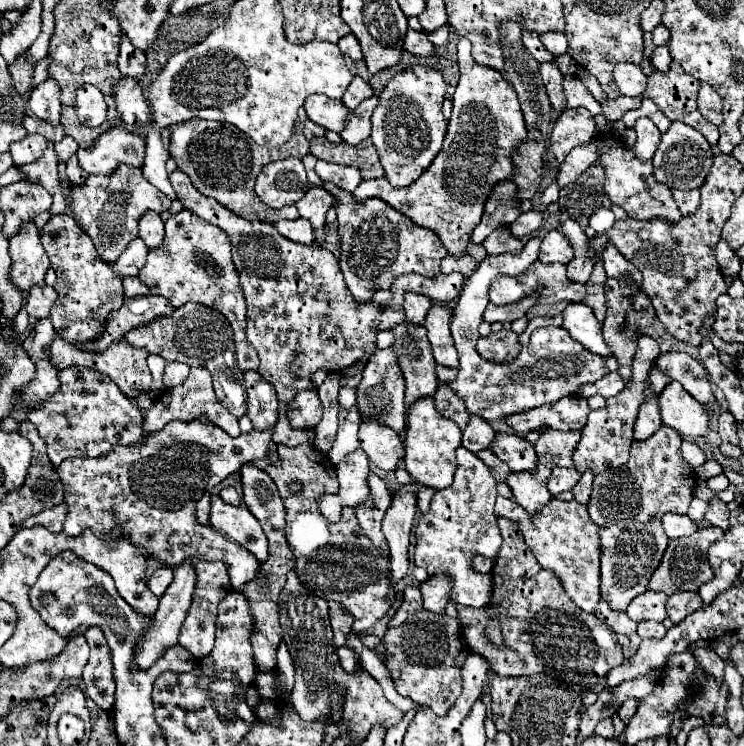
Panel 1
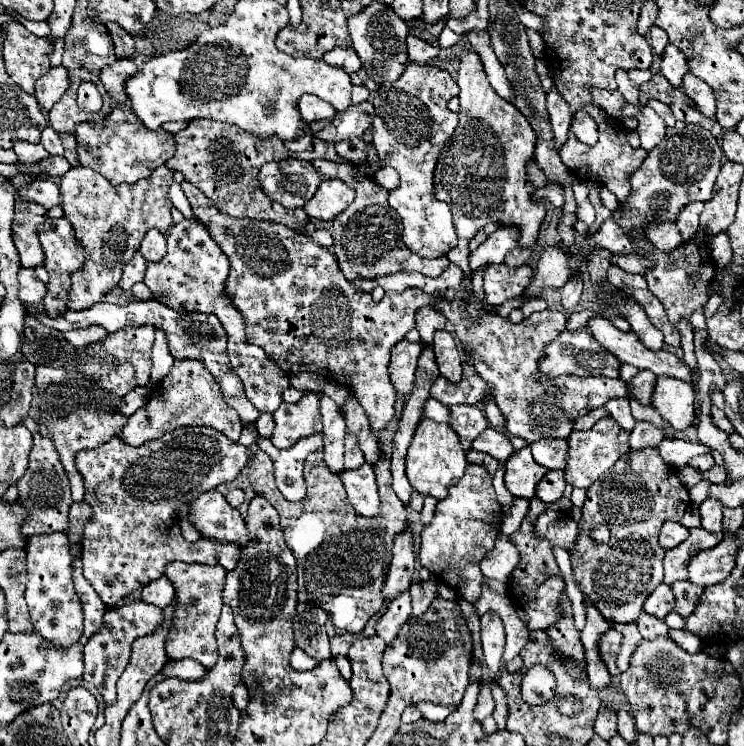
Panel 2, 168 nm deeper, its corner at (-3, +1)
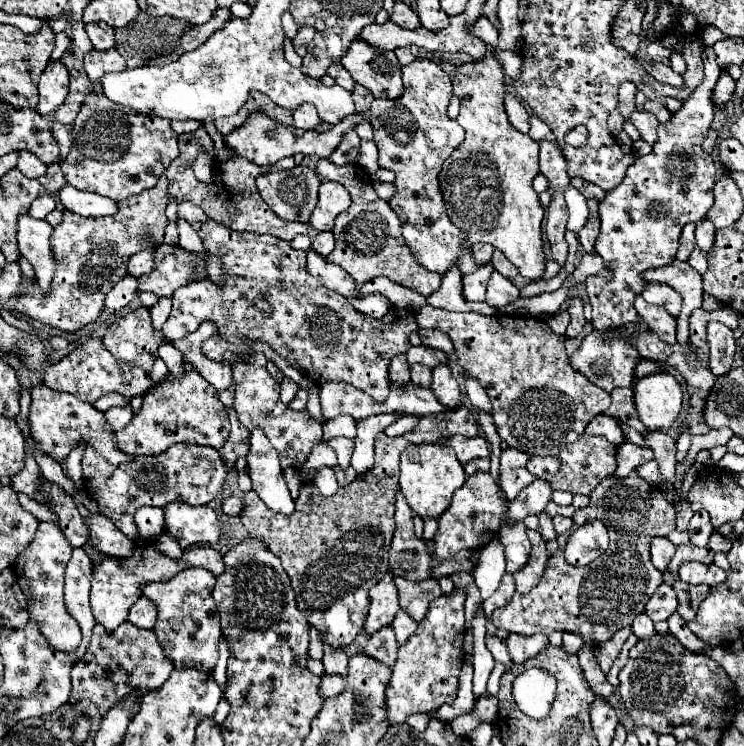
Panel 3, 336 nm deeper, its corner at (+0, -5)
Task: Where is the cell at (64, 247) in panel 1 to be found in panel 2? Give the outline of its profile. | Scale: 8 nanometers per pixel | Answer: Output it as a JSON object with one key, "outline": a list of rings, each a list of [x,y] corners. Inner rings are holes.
{"outline":[[[64,217],[46,219],[44,223],[38,225],[36,233],[40,237],[40,245],[42,245],[42,251],[44,251],[44,267],[46,267],[48,275],[50,275],[50,281],[46,283],[48,285],[48,293],[46,293],[42,303],[44,303],[46,315],[60,317],[60,313],[66,311],[64,309],[64,301],[66,301],[68,289],[70,289],[70,275],[80,265],[84,265],[84,255],[82,255],[80,245],[76,245],[76,237],[72,235],[72,225],[68,225],[68,221]]]}

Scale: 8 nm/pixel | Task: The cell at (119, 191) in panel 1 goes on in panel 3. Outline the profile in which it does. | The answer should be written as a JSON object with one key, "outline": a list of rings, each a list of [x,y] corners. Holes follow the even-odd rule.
{"outline":[[[163,175],[155,187],[119,201],[115,215],[81,217],[69,209],[63,209],[63,221],[55,227],[51,237],[53,257],[57,263],[51,295],[43,295],[39,285],[33,283],[19,293],[13,309],[69,333],[85,327],[87,323],[93,323],[103,311],[107,293],[127,275],[125,267],[129,257],[137,251],[157,249],[163,245],[165,227],[169,223],[165,217],[167,203],[169,181]]]}

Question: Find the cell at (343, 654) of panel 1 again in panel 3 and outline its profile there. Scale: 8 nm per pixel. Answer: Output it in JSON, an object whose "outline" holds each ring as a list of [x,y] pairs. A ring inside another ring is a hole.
{"outline":[[[325,675],[321,681],[321,695],[335,697],[345,689],[345,677],[343,675]]]}

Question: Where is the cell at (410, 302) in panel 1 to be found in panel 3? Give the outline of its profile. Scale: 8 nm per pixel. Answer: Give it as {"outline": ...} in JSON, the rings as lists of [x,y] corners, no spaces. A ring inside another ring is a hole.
{"outline":[[[419,329],[419,337],[425,347],[439,349],[443,353],[453,353],[453,341],[439,329]]]}

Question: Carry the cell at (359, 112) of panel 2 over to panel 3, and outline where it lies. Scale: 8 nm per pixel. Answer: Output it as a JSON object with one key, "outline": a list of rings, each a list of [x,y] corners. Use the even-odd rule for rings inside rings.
{"outline":[[[255,113],[251,115],[253,119],[249,119],[243,127],[235,129],[231,135],[225,137],[225,143],[235,149],[241,157],[257,163],[257,165],[263,165],[263,167],[269,167],[269,165],[275,165],[279,159],[283,157],[291,157],[295,153],[303,153],[303,155],[317,155],[317,157],[329,157],[331,151],[341,143],[341,139],[345,137],[345,133],[353,131],[365,117],[361,113],[353,113],[353,115],[347,115],[345,119],[341,119],[337,125],[333,125],[333,129],[325,131],[325,133],[317,133],[317,131],[303,131],[303,129],[297,129],[297,127],[287,127],[287,125],[281,125],[273,119],[269,119],[267,115],[263,113]]]}

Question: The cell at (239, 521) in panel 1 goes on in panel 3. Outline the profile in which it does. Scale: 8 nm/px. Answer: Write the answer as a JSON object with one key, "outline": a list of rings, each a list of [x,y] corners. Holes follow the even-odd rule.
{"outline":[[[181,501],[165,507],[165,527],[183,549],[197,543],[213,545],[223,533],[219,517],[209,505],[191,507]]]}

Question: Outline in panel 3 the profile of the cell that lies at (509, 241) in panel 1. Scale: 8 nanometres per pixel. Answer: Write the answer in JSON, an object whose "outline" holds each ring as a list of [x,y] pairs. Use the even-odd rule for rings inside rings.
{"outline":[[[495,251],[493,253],[493,265],[495,265],[495,269],[501,273],[501,275],[505,275],[507,279],[513,279],[519,271],[505,259],[505,255],[501,255],[501,251]]]}

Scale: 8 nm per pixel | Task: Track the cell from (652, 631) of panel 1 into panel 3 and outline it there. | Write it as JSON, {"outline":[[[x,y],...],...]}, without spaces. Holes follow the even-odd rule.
{"outline":[[[641,613],[641,615],[637,615],[637,617],[635,617],[635,621],[633,621],[631,629],[633,629],[633,633],[635,633],[639,639],[653,637],[653,635],[657,633],[657,631],[655,631],[655,627],[653,627],[653,621],[651,621],[645,613]]]}

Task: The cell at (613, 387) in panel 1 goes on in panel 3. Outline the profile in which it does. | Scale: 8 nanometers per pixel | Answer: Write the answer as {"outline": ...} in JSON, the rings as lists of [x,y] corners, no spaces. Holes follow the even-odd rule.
{"outline":[[[423,305],[417,311],[417,323],[425,329],[441,329],[451,337],[461,369],[485,387],[491,401],[492,419],[497,433],[513,449],[529,455],[559,455],[559,451],[565,445],[577,441],[577,437],[585,431],[585,425],[593,417],[603,413],[605,407],[609,407],[611,403],[607,391],[593,385],[589,379],[585,379],[585,375],[577,373],[569,365],[565,353],[565,337],[553,335],[543,319],[529,315],[501,315],[499,319],[495,315],[485,317],[477,313],[451,313],[431,305]]]}

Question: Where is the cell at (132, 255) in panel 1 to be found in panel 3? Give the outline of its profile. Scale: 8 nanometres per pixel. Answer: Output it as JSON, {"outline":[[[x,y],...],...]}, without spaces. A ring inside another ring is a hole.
{"outline":[[[125,275],[125,279],[121,279],[121,283],[113,287],[113,291],[109,291],[105,299],[105,311],[113,313],[113,311],[123,309],[125,305],[133,301],[135,293],[137,293],[137,279],[133,279],[133,275]]]}

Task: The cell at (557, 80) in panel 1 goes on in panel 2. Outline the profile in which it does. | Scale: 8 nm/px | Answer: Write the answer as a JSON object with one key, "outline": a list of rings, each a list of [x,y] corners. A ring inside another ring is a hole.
{"outline":[[[554,89],[546,97],[546,109],[548,109],[548,117],[550,117],[550,127],[554,133],[554,149],[560,151],[560,147],[568,139],[572,113],[570,113],[568,105],[564,105],[564,99]]]}

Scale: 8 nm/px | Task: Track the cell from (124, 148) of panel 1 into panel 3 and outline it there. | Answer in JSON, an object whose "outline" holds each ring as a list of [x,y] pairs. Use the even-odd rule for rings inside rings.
{"outline":[[[91,93],[75,119],[73,147],[61,163],[67,183],[79,191],[93,191],[113,201],[121,201],[157,185],[179,151],[177,133],[169,127],[169,121],[143,117],[111,101],[107,101],[105,107],[97,107],[97,99],[105,99],[105,95]]]}

